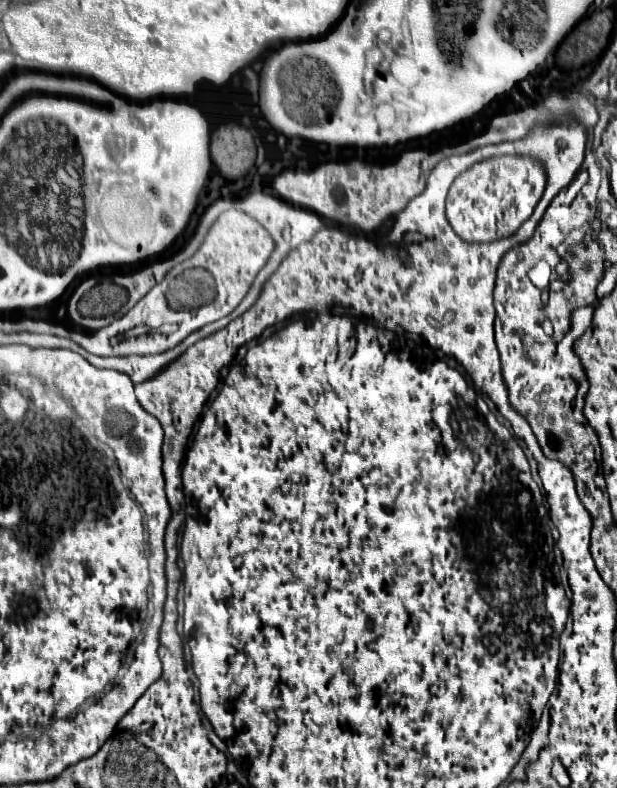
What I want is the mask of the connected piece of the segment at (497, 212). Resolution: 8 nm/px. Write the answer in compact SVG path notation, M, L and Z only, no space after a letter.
M493 157L461 173L447 195L447 221L467 243L511 237L533 213L545 189L543 167L529 157Z

